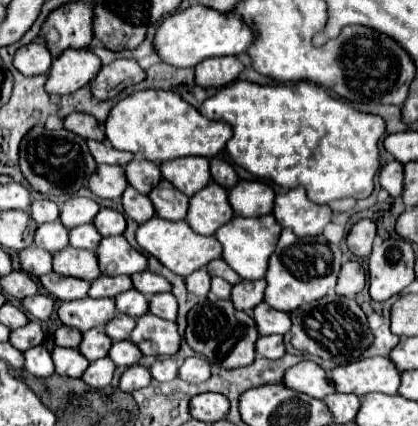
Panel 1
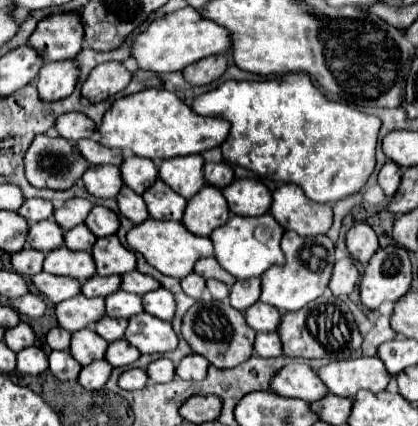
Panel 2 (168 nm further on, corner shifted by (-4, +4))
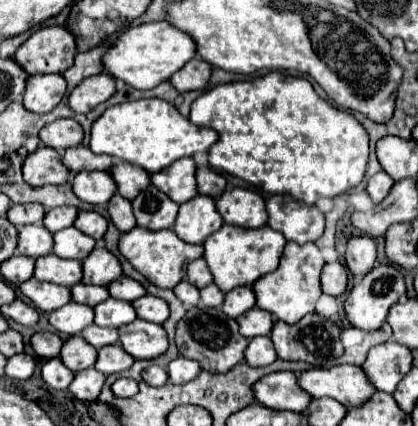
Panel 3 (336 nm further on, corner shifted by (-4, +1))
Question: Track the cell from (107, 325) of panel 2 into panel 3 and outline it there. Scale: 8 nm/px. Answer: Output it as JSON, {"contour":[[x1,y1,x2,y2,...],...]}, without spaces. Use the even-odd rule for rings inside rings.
{"contour":[[91,324,91,326,87,326,87,328,81,332,81,336,99,350,99,348,103,348,103,346,115,344,115,342,119,340,119,330,117,330,117,328,101,328,101,326,97,326,97,324]]}

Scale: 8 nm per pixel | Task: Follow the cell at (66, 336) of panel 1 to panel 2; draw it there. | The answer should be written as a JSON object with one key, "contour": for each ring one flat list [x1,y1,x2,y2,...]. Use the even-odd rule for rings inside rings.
{"contour":[[53,327,47,331,45,335,45,341,51,349,57,349,57,351,67,351,69,349,69,339,71,339,71,333,61,329,61,327]]}

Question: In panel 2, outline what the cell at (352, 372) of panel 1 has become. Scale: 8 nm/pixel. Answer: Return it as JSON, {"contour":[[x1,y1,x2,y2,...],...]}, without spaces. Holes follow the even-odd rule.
{"contour":[[359,357,349,361,333,361,317,371,329,393,353,399,357,391,385,391,391,375,385,371,379,357]]}

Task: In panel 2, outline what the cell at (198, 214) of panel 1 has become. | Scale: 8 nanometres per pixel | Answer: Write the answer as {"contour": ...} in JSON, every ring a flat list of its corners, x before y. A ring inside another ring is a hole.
{"contour":[[205,185,187,201,181,221,195,235,209,235,213,229,227,223,227,219,229,209,223,193,217,187]]}

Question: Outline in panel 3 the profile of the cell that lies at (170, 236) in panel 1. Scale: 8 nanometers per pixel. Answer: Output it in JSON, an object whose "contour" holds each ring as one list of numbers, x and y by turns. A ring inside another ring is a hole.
{"contour":[[135,226,131,232,125,232,119,240,121,254,151,282,155,282,161,288,173,288,187,276,187,266,195,258,203,256,201,244,187,244,183,242,173,230,147,230,141,226]]}

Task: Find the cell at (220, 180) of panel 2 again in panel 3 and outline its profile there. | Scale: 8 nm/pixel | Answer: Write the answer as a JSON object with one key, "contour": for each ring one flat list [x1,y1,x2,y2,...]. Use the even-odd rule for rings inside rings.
{"contour":[[209,166,197,168,195,178,197,178,197,190,199,190,199,194,211,196,211,198,219,198,223,194,225,186,227,186,227,180,219,172,211,170]]}

